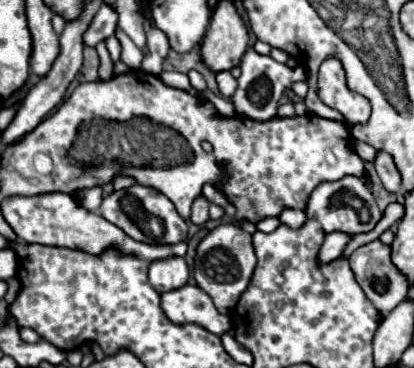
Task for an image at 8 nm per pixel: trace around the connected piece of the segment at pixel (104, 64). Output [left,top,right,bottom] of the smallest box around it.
[96,41,114,81]

